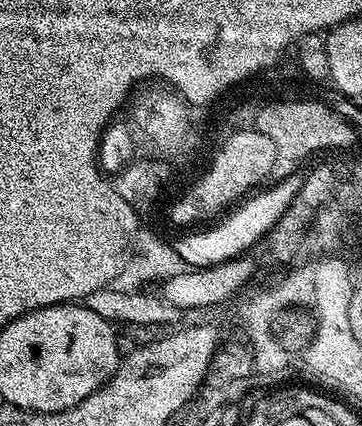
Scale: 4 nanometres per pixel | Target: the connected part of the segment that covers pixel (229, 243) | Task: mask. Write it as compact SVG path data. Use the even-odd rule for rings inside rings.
M288 175L286 179L276 182L271 189L264 188L242 202L223 223L209 229L206 232L187 233L178 240L174 240L174 247L190 268L209 267L212 264L219 264L227 259L236 258L238 255L246 254L257 241L258 243L271 230L272 226L280 219L281 203L289 201L287 185L291 187L295 183L295 191L300 186L295 181L295 175Z

